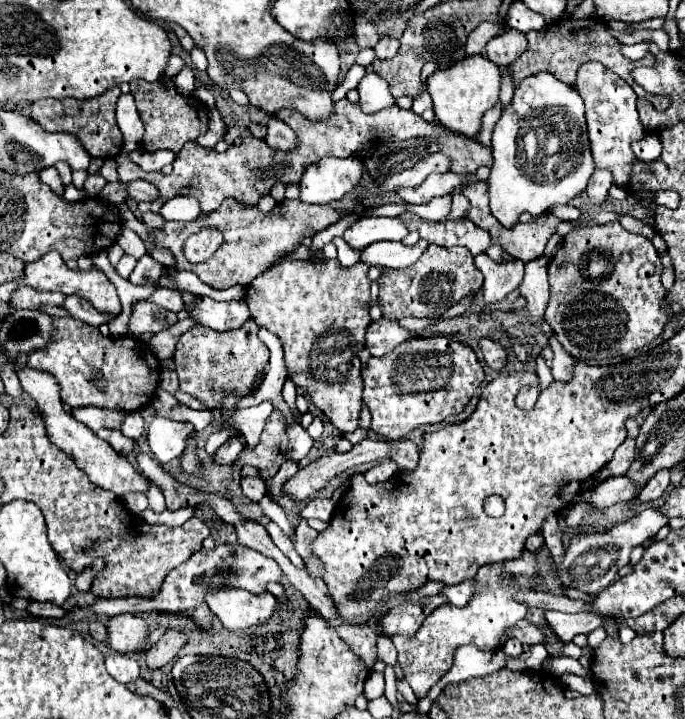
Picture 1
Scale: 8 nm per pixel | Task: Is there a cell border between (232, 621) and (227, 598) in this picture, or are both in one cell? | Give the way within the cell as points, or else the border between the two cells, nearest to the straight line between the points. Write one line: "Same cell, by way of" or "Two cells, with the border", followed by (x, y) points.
Same cell, by way of (233, 610)

